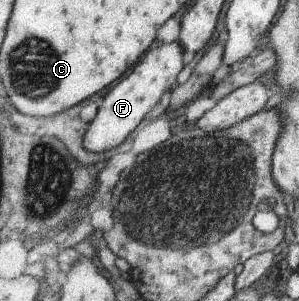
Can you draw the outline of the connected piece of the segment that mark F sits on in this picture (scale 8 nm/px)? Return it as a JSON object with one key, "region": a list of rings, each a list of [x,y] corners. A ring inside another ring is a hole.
{"region":[[[180,40],[170,45],[158,46],[145,55],[145,59],[117,87],[112,87],[100,100],[100,109],[90,123],[85,137],[85,147],[91,151],[109,151],[125,143],[137,127],[143,126],[145,117],[157,107],[167,91],[173,91],[185,69],[185,47]]]}

